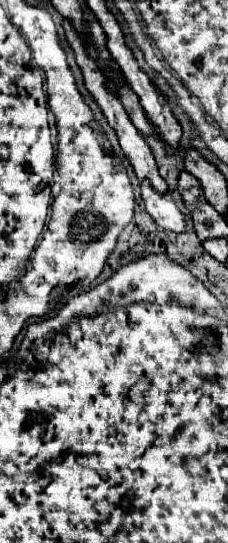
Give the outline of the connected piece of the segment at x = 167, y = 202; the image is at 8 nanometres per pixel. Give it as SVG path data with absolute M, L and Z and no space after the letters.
M149 180L141 182L141 194L145 200L147 212L163 230L171 230L171 232L185 230L185 218L177 210L175 200L171 196L163 196L161 192L155 192L155 188L151 188Z

